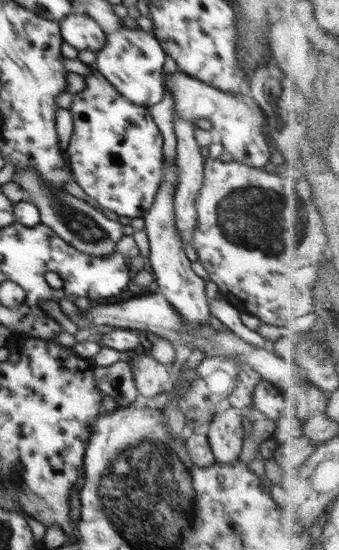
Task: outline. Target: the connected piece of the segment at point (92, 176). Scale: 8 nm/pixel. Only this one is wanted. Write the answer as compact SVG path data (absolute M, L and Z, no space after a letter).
M93 67L93 71L83 78L87 82L87 87L79 93L73 93L72 106L69 108L73 132L65 151L70 161L73 179L102 208L115 212L119 217L145 218L163 183L162 133L154 122L149 108L125 99L96 68Z

